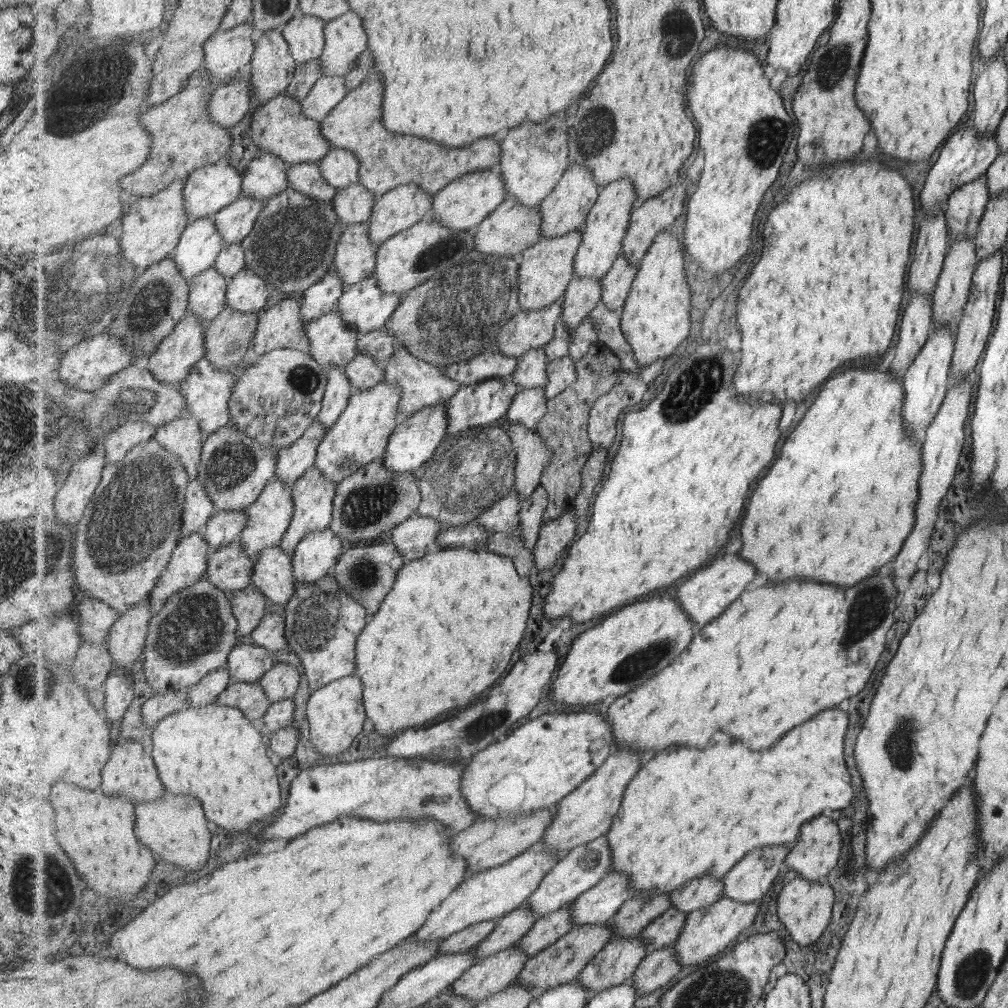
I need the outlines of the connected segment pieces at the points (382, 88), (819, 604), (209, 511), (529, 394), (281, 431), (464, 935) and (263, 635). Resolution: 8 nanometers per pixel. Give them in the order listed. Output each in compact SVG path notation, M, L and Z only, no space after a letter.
M379 70L371 73L357 88L350 91L350 93L330 112L330 115L322 121L322 133L328 138L333 149L347 149L348 151L353 151L359 159L359 174L361 184L364 184L375 196L383 196L386 192L397 188L398 186L405 186L406 184L415 184L423 187L426 191L429 191L432 195L437 194L440 190L443 190L447 185L450 185L454 180L461 178L469 173L474 173L475 171L482 171L491 168L497 168L502 160L502 144L501 140L497 142L495 138L481 138L477 144L481 144L481 148L475 148L475 146L467 146L467 148L451 148L451 146L439 146L439 142L423 142L423 138L407 138L405 134L394 133L390 131L383 122L383 111L384 111L384 96L386 91L386 86L384 83L383 73Z
M893 566L883 568L875 578L869 578L851 590L841 590L831 584L803 582L803 580L795 578L781 586L757 588L753 592L745 592L743 598L739 598L739 602L729 606L727 614L723 614L721 618L698 629L694 640L691 641L685 652L679 655L671 666L667 666L667 670L663 669L661 673L655 675L655 678L650 677L651 682L644 682L630 693L610 700L606 718L610 719L612 730L614 730L615 749L619 746L628 746L639 754L643 754L642 760L646 761L646 759L657 756L659 752L663 752L669 746L707 748L711 744L715 732L719 732L719 730L729 732L733 738L741 740L745 746L751 746L753 750L771 748L795 726L801 726L801 724L809 722L813 716L817 716L819 712L835 708L843 700L857 696L867 686L867 682L875 670L875 662L879 662L879 658L883 658L883 654L887 654L887 638L891 638L891 630L895 630L895 618L899 618L899 582L895 582L895 578L891 576L891 568Z
M199 479L190 481L187 487L182 537L203 531L209 519L217 512L213 499L205 489L203 481Z
M545 387L523 389L515 395L511 408L507 415L510 426L523 424L525 428L535 430L541 418L549 410L549 398L545 394Z
M284 348L275 349L254 359L247 365L243 374L235 383L233 395L230 398L230 425L237 426L251 438L265 445L273 445L281 450L298 441L307 429L317 421L326 394L329 371L325 370L309 351Z
M487 920L468 926L465 930L452 934L446 938L439 947L439 954L459 954L476 947L485 940L496 927L498 920Z
M267 613L252 632L250 640L268 648L271 652L283 650L288 643L286 615Z

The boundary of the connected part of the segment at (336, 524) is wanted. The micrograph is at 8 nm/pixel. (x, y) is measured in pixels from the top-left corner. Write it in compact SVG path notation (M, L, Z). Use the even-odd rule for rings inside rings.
M373 461L338 484L329 528L349 542L388 537L398 524L417 515L421 503L422 494L415 474L396 473L383 461Z

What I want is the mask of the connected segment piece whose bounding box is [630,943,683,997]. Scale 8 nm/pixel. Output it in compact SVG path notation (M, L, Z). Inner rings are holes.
M674 943L657 950L651 950L639 963L631 984L635 984L638 996L648 995L669 984L675 974L681 972L682 964L676 956Z

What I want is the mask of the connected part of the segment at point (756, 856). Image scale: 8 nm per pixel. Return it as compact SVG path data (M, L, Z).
M791 846L763 847L747 854L724 878L724 895L737 902L758 902L786 867Z

